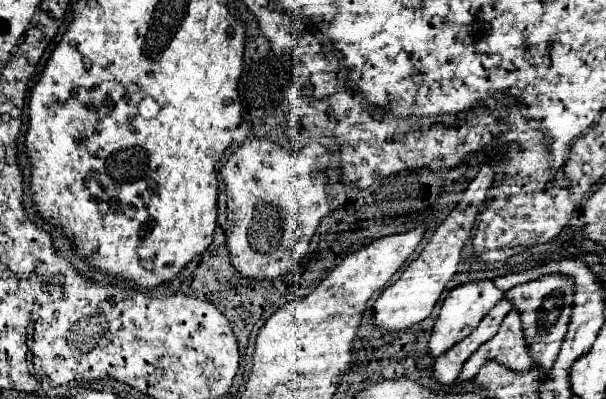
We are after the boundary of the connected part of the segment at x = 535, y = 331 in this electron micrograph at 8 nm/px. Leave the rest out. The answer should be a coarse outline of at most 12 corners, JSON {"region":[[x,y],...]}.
{"region":[[571,280],[507,290],[533,366],[545,372],[571,318]]}

